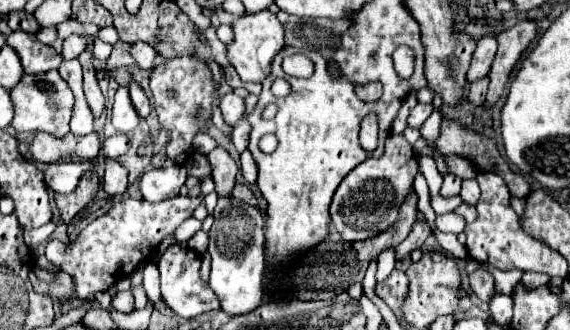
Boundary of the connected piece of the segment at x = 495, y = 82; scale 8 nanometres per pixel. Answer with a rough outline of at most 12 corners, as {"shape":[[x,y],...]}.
{"shape":[[523,20],[497,36],[485,108],[501,96],[519,56],[537,34]]}

